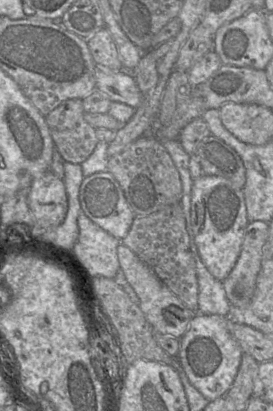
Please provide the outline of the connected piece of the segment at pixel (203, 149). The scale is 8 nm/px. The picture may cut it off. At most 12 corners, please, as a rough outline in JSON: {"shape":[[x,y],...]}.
{"shape":[[212,135],[190,155],[193,180],[220,176],[242,190],[237,152]]}

